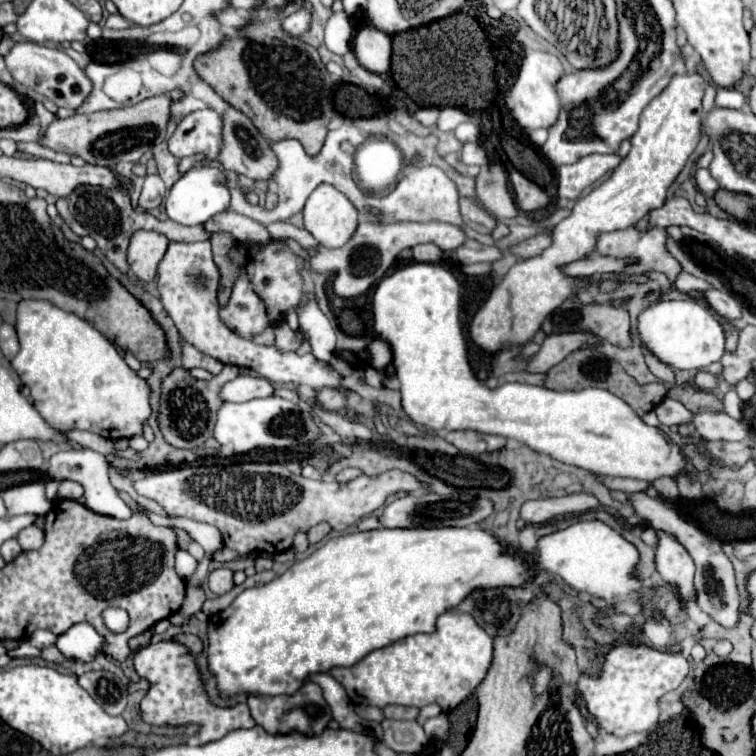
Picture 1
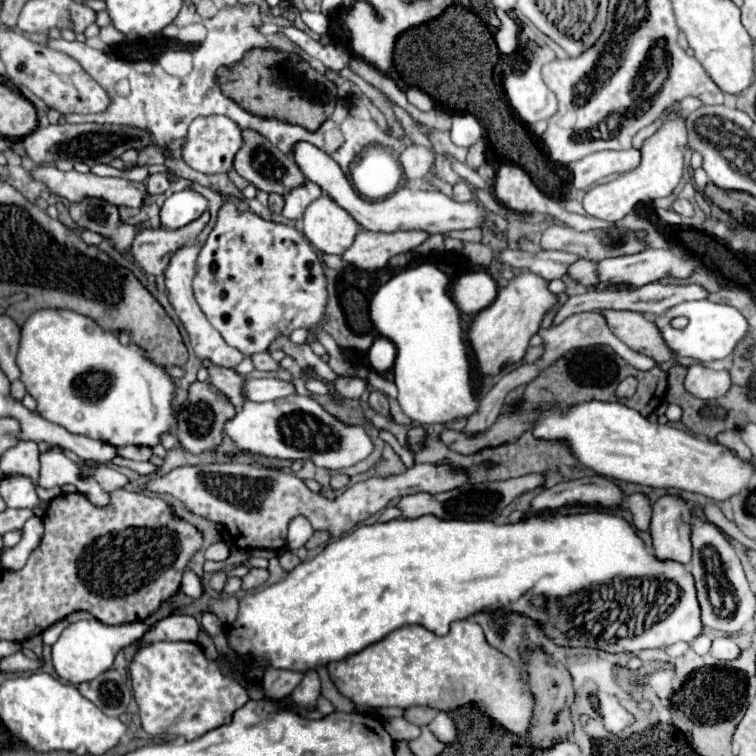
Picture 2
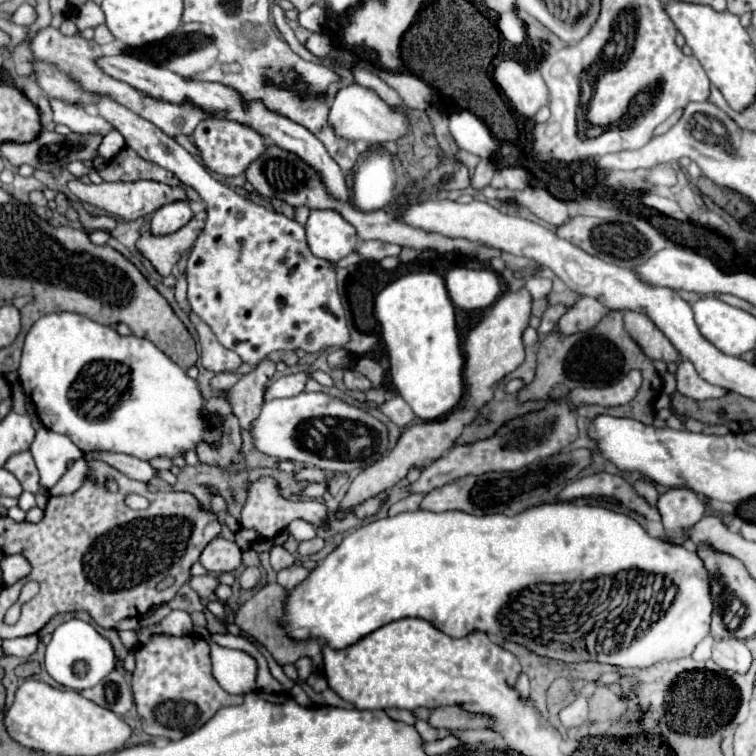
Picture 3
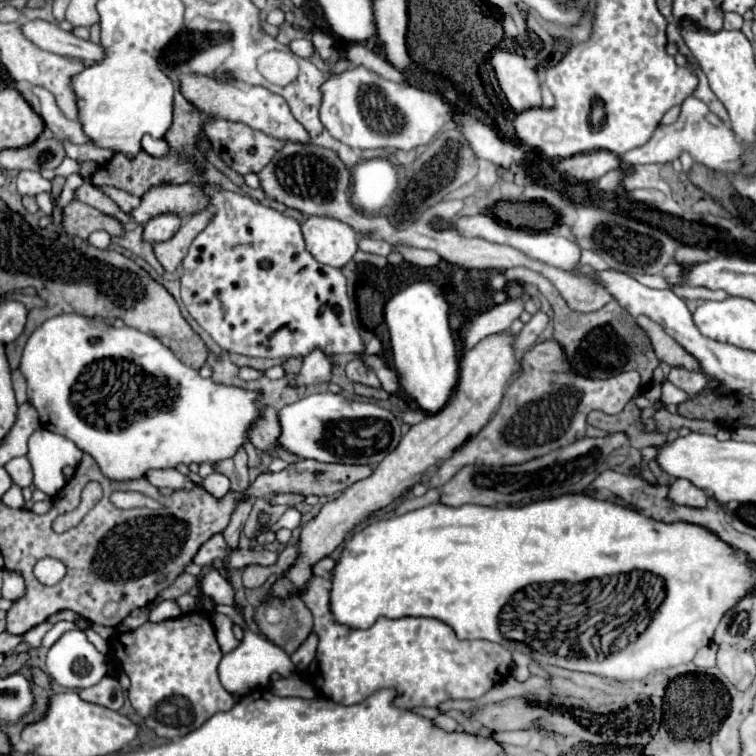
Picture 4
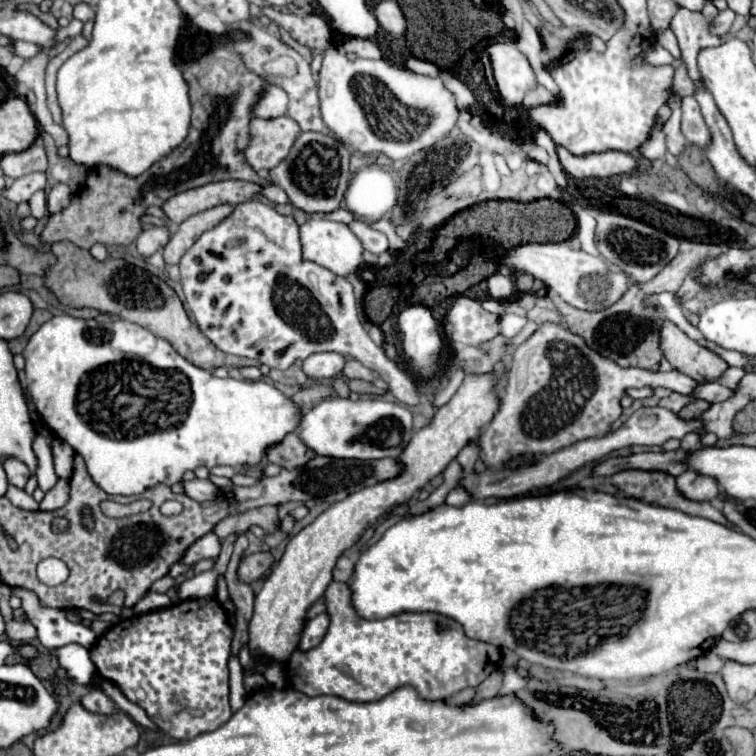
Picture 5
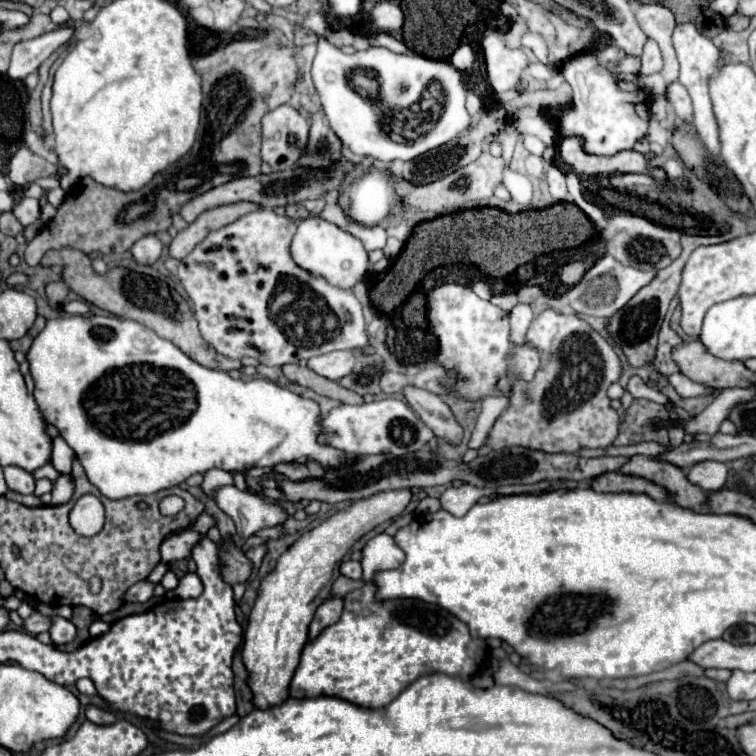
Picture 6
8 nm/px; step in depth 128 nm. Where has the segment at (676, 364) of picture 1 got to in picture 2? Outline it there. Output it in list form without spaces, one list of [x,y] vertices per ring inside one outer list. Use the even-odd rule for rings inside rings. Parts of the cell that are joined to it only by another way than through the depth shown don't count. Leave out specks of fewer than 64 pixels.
[[[710,300],[676,304],[676,306],[668,308],[666,312],[658,314],[654,318],[654,324],[658,326],[662,338],[664,338],[666,346],[672,350],[672,354],[682,356],[682,358],[692,358],[696,362],[710,362],[710,360],[730,356],[734,352],[734,346],[742,338],[746,338],[746,334],[748,334],[748,322],[736,308],[724,306],[724,304],[714,304]],[[676,316],[686,316],[688,318],[688,326],[682,328],[680,332],[670,324]]]

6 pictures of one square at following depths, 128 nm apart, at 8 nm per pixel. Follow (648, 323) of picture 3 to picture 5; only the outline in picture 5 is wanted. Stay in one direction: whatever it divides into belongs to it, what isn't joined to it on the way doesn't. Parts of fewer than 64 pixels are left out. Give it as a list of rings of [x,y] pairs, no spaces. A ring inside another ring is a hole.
[[[670,320],[662,322],[660,328],[660,350],[674,370],[694,378],[696,382],[706,382],[722,374],[728,364],[710,352],[708,348],[690,340],[678,326]]]

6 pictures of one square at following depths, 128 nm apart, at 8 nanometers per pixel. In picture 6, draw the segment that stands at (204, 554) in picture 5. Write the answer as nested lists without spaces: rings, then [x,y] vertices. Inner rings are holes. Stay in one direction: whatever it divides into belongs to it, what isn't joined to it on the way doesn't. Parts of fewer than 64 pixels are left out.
[[[188,530],[188,532],[176,532],[176,536],[168,536],[168,540],[164,540],[160,554],[162,554],[162,562],[174,562],[174,560],[184,560],[190,558],[192,548],[202,540],[202,534],[196,530]]]

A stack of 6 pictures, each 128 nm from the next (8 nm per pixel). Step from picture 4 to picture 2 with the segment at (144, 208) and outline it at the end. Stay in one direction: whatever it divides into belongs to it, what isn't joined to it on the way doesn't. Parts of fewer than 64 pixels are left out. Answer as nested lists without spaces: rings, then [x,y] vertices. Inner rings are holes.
[[[40,164],[36,166],[34,170],[28,172],[30,178],[34,178],[36,182],[42,182],[44,186],[48,186],[48,190],[56,196],[62,196],[70,202],[76,202],[76,200],[82,200],[84,196],[96,196],[96,198],[102,198],[102,200],[108,200],[116,206],[132,206],[132,208],[138,208],[144,204],[146,200],[146,188],[140,184],[140,182],[132,182],[132,180],[124,180],[124,178],[110,178],[110,176],[96,176],[92,172],[86,172],[86,174],[80,174],[76,170],[68,170],[68,172],[62,172],[54,166],[46,166],[46,164]]]

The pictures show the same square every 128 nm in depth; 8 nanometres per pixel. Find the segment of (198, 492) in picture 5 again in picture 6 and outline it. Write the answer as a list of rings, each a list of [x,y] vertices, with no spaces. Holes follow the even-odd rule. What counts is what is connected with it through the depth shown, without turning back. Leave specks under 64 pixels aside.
[[[232,484],[214,490],[212,500],[224,514],[228,514],[234,520],[236,532],[242,538],[252,536],[260,528],[280,526],[288,518],[288,514],[278,504],[266,502],[256,494],[238,490]]]

